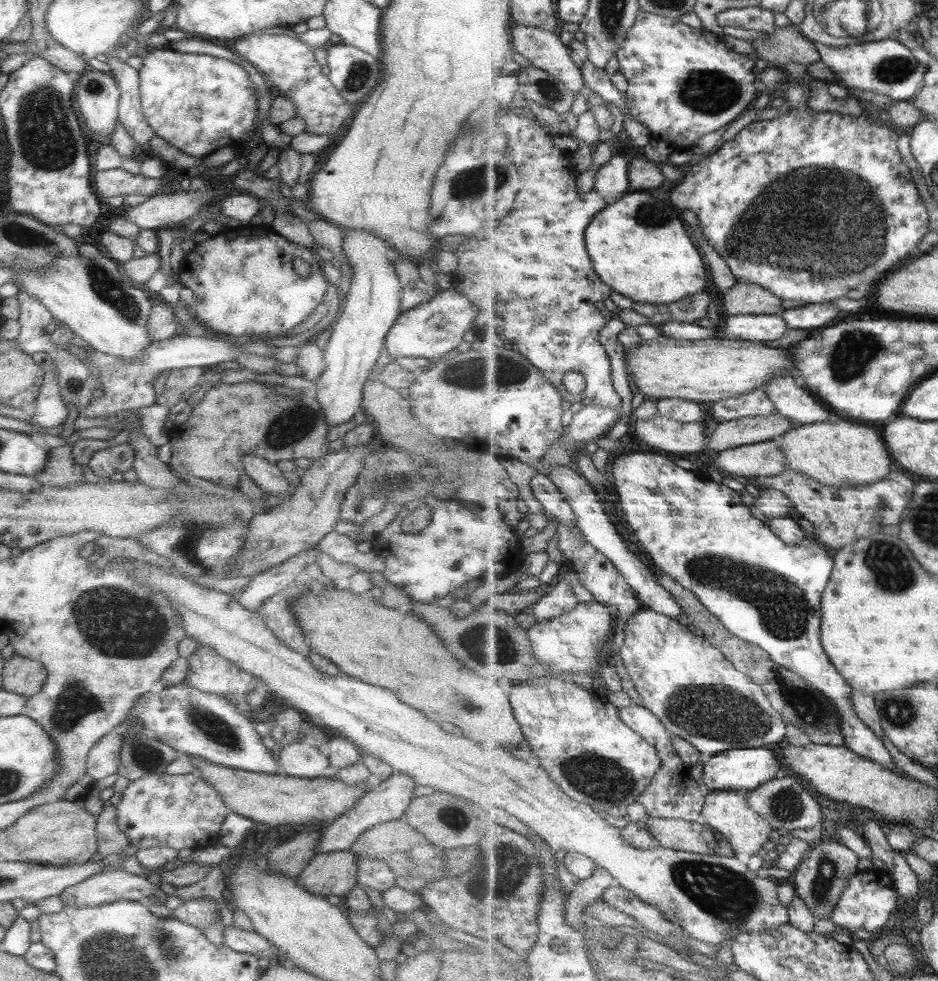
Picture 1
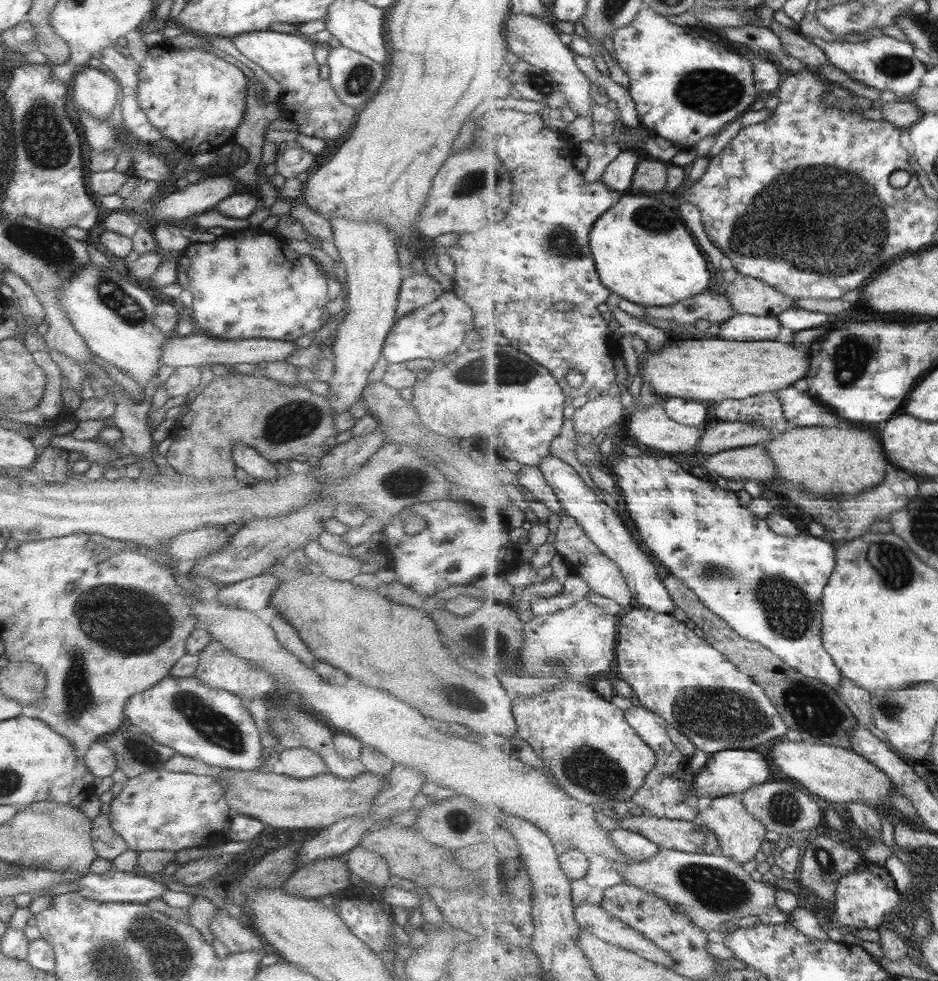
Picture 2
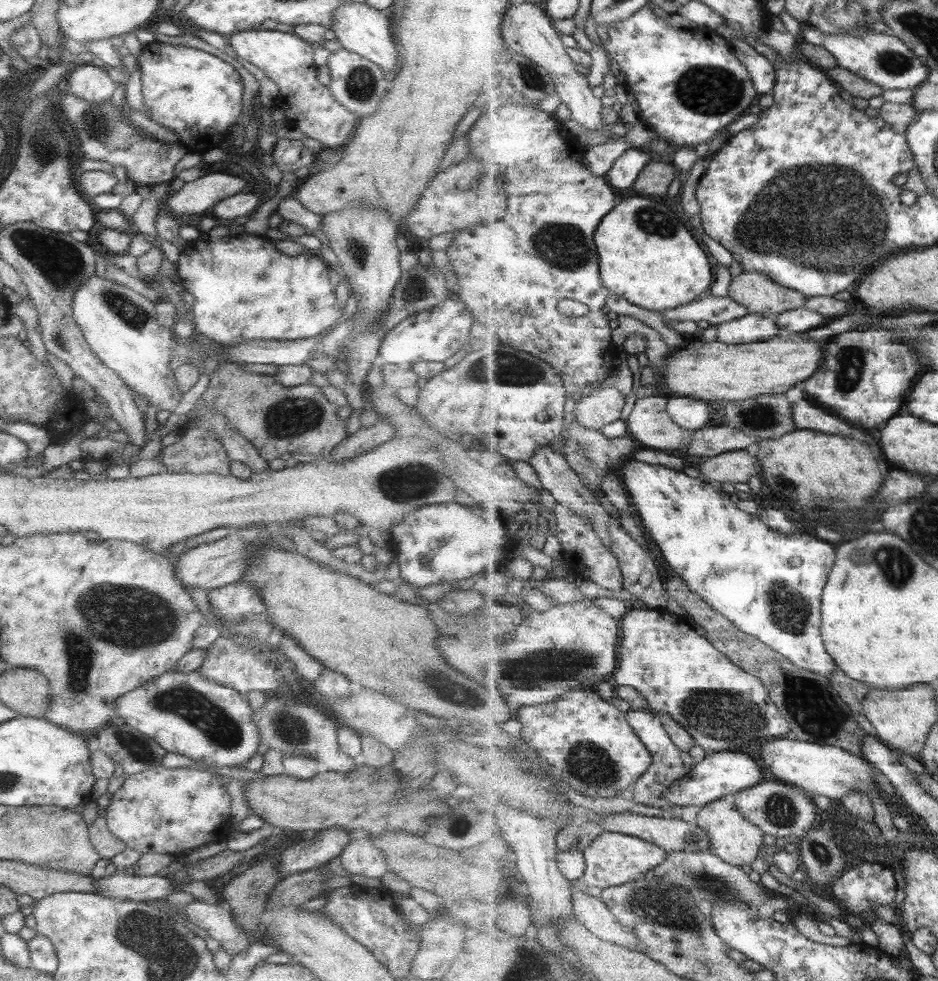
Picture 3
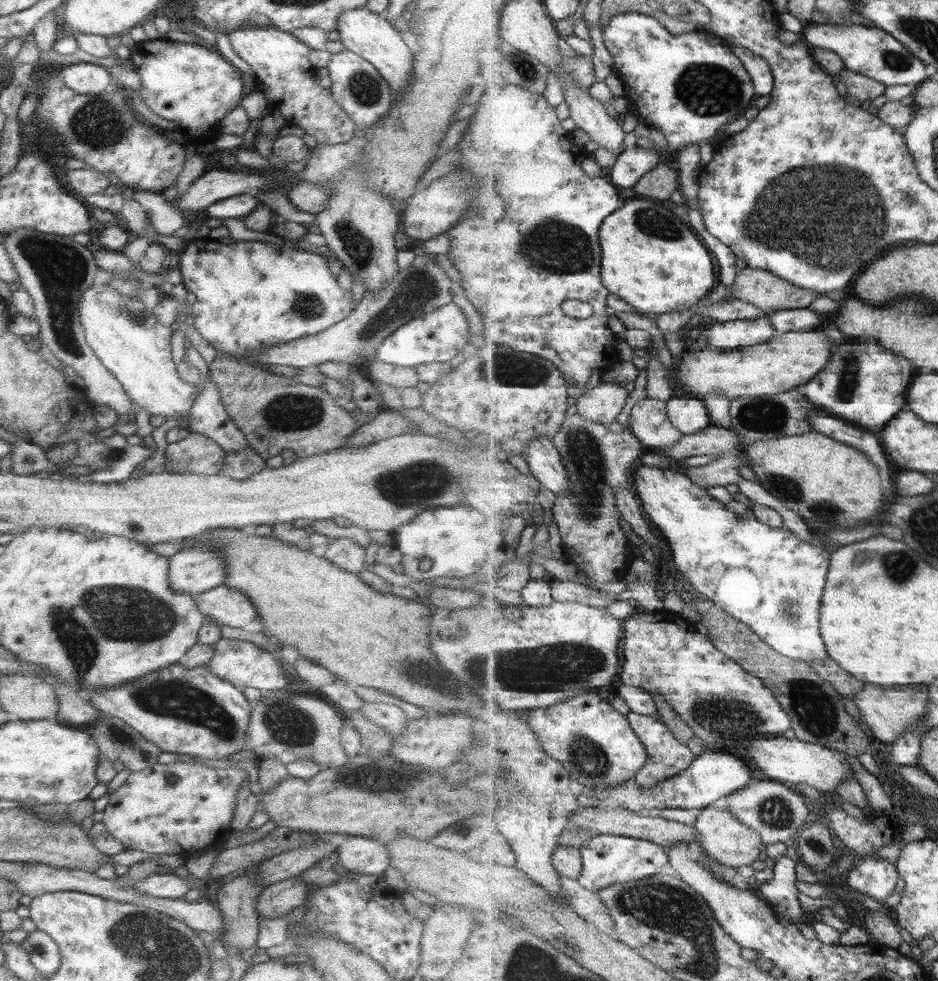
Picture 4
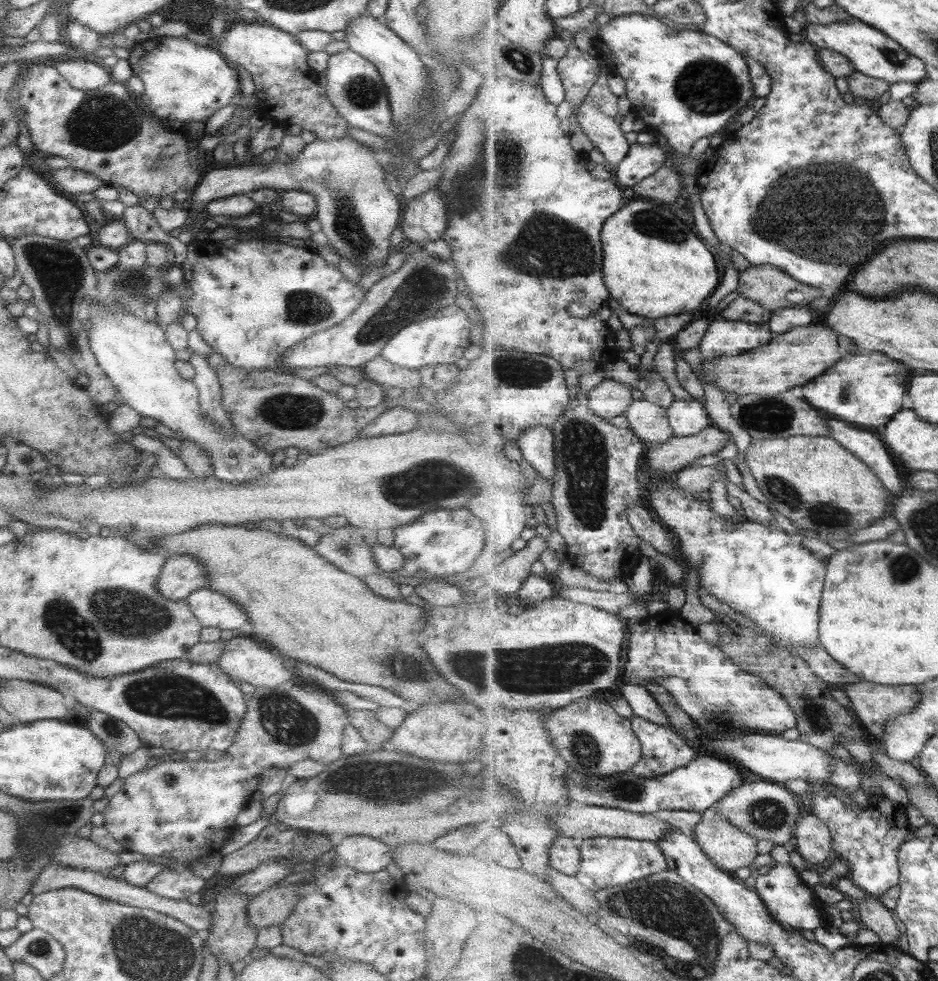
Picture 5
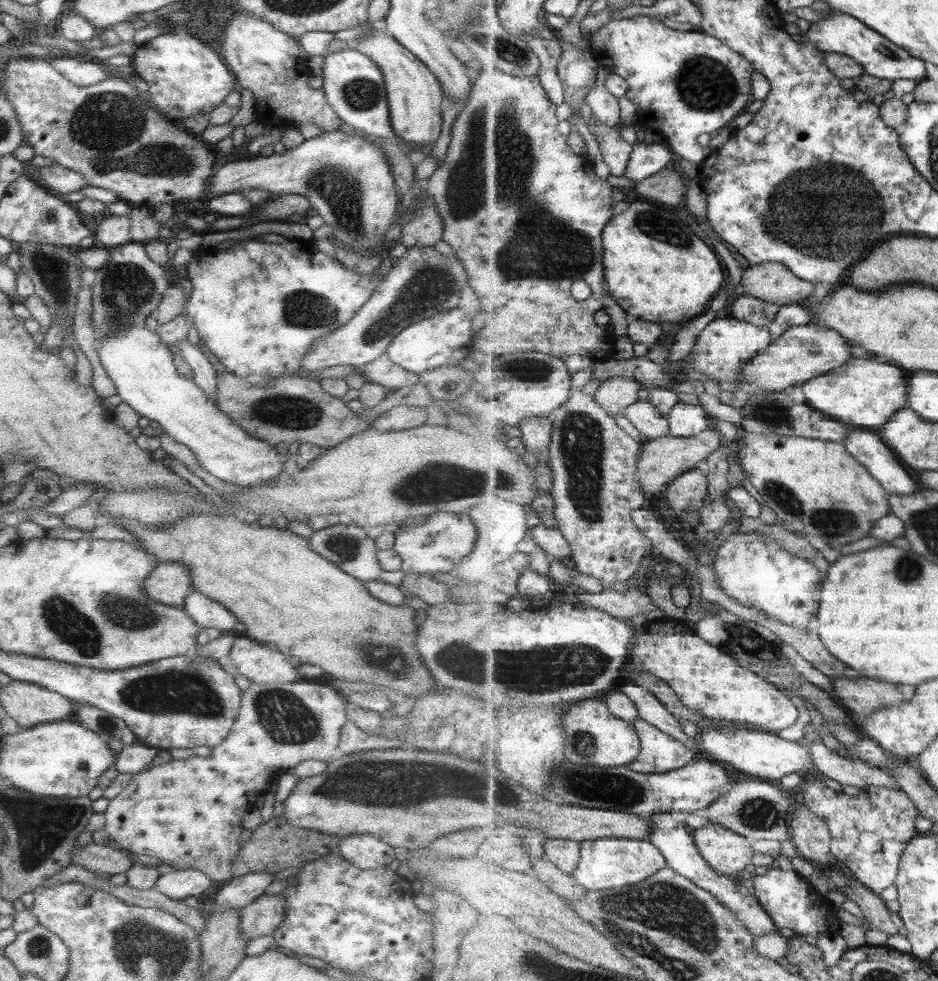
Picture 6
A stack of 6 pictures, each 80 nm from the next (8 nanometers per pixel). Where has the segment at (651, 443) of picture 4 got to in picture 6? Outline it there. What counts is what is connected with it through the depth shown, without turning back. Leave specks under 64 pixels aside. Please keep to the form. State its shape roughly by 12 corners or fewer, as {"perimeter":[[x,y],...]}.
{"perimeter":[[650,401],[626,408],[643,442],[667,437],[668,418]]}

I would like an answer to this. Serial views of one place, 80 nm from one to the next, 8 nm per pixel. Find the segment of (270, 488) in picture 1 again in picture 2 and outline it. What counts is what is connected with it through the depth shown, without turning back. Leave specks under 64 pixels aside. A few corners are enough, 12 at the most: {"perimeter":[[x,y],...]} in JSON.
{"perimeter":[[231,447],[236,468],[259,482],[278,478],[274,463],[253,448]]}

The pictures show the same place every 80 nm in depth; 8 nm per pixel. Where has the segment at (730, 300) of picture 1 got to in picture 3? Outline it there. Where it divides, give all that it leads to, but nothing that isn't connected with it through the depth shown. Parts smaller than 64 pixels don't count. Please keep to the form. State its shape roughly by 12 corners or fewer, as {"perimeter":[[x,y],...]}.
{"perimeter":[[760,272],[732,278],[728,296],[776,320],[805,307],[809,296]]}

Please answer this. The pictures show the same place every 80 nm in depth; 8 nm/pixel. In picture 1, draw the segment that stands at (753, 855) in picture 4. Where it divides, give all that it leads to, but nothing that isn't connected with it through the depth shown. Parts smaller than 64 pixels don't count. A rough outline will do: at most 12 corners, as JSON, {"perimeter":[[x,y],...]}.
{"perimeter":[[740,790],[708,791],[706,823],[737,857],[770,845],[774,826]]}

